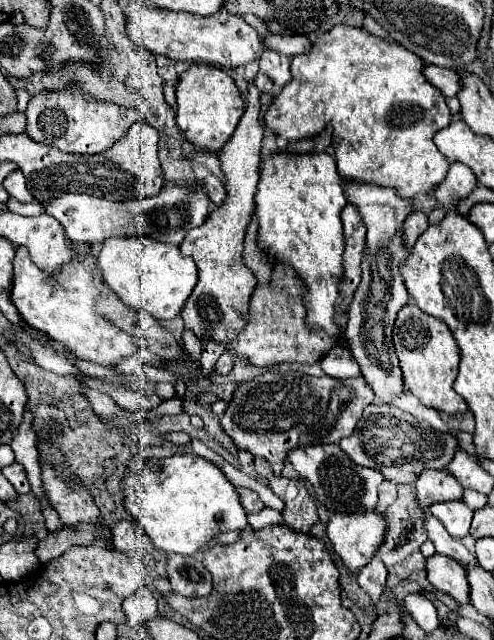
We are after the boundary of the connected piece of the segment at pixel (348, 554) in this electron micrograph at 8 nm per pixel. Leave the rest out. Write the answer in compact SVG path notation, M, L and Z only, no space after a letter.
M379 512L333 516L327 524L327 538L343 568L357 574L383 542L385 524Z

